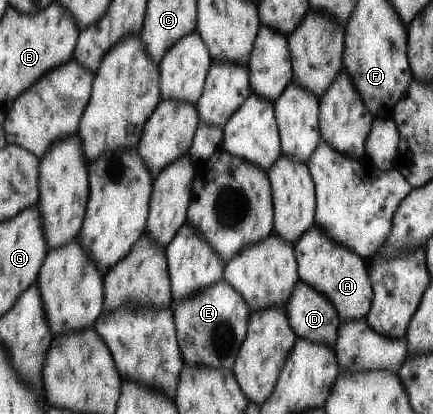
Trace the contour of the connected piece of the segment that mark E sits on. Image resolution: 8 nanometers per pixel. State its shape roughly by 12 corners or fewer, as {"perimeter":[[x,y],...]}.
{"perimeter":[[221,279],[178,300],[184,363],[233,372],[249,306]]}

